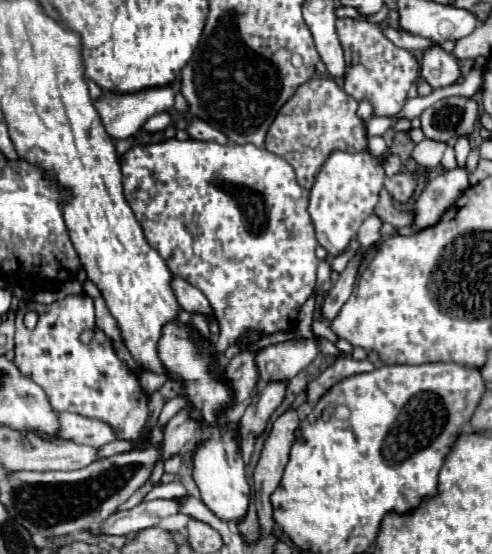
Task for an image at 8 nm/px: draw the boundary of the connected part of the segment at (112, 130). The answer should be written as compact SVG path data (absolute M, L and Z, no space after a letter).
M179 82L169 84L167 88L149 88L143 92L133 92L133 94L115 94L115 92L103 92L97 100L95 100L95 108L101 114L101 122L107 130L107 134L113 140L125 140L129 136L133 136L135 132L139 132L143 128L143 124L161 112L167 112L173 108L173 100L175 94L179 92Z

